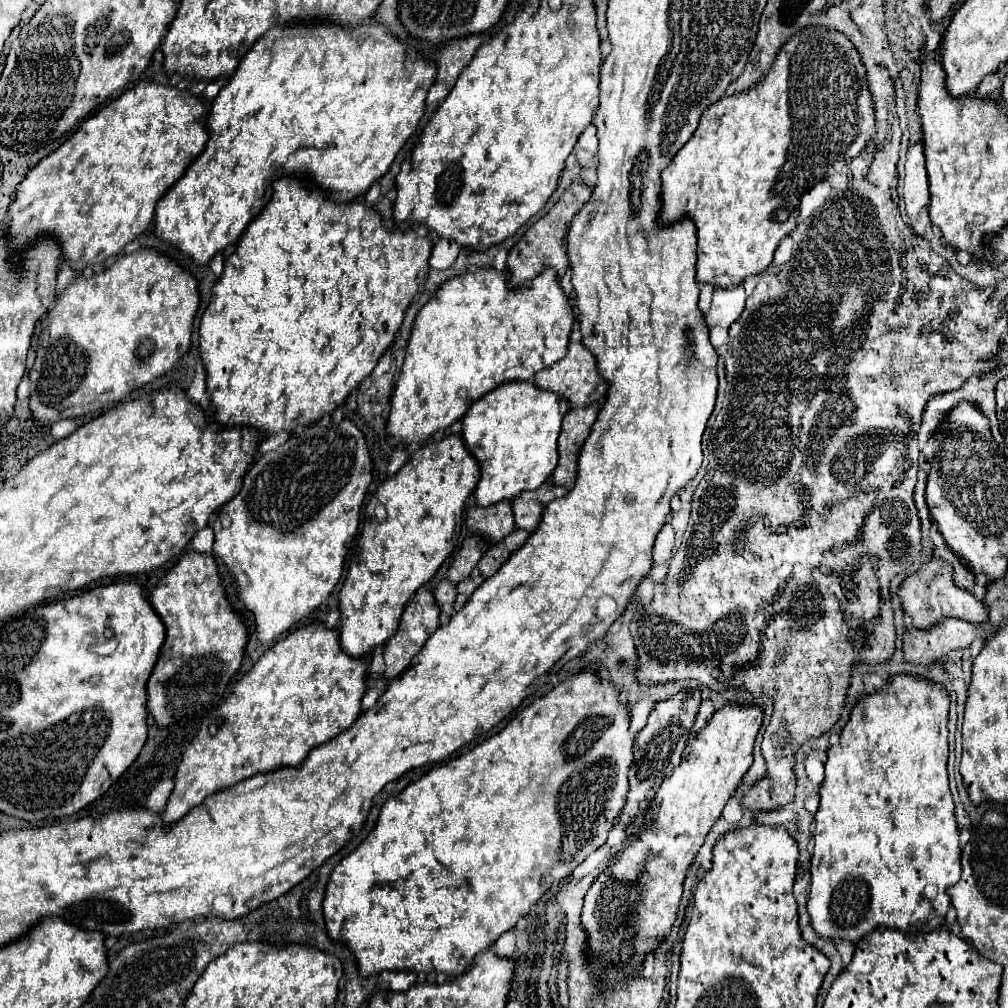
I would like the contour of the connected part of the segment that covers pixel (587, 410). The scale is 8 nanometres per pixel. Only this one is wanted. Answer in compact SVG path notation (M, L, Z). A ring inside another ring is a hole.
M600 404L596 406L582 406L582 408L572 408L562 422L562 432L558 438L558 466L552 474L552 482L562 486L562 484L570 484L572 480L576 480L578 474L578 454L580 448L584 446L592 424L596 422Z

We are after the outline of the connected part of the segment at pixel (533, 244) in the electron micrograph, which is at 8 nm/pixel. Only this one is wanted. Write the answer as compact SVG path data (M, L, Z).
M574 178L574 182L560 196L560 200L552 206L552 210L548 210L538 222L534 222L528 228L528 232L514 244L514 248L508 252L508 272L510 272L512 286L520 286L522 282L536 278L546 268L554 268L560 278L564 276L566 266L568 266L568 256L566 256L568 226L570 226L574 214L578 214L580 208L588 202L590 194L592 194L592 188L582 178Z

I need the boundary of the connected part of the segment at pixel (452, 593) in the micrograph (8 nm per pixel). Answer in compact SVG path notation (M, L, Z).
M442 580L442 582L436 586L434 596L436 596L436 600L438 600L438 606L440 606L442 614L446 614L446 616L452 616L452 614L454 614L456 594L458 594L456 584L452 584L452 582L448 582L448 580Z

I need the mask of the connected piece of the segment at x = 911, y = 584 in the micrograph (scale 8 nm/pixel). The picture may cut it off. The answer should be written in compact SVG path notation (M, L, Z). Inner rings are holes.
M932 558L932 560L924 562L918 572L904 578L904 582L898 588L898 596L902 600L904 612L912 618L912 624L916 628L928 630L930 626L934 626L936 622L948 618L948 616L968 620L974 624L982 624L988 620L988 610L984 608L984 604L980 600L976 600L968 590L956 586L952 574L954 574L954 570L952 570L950 562Z

